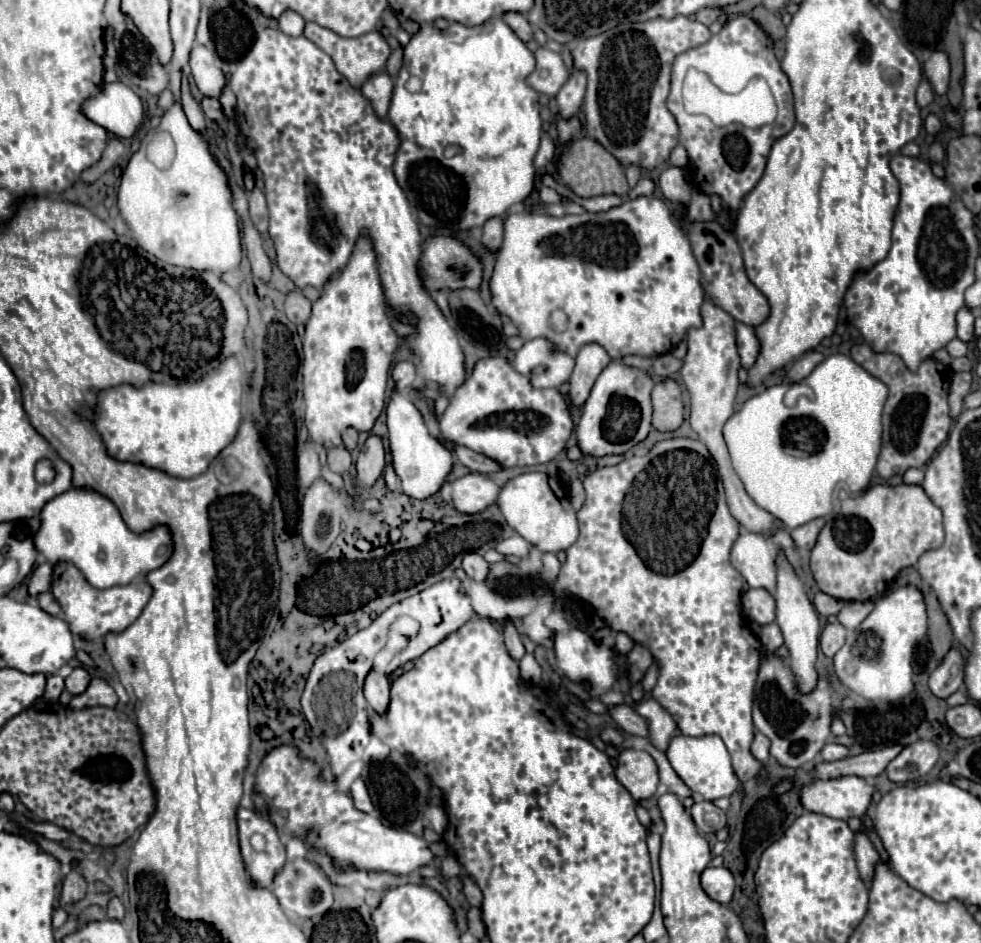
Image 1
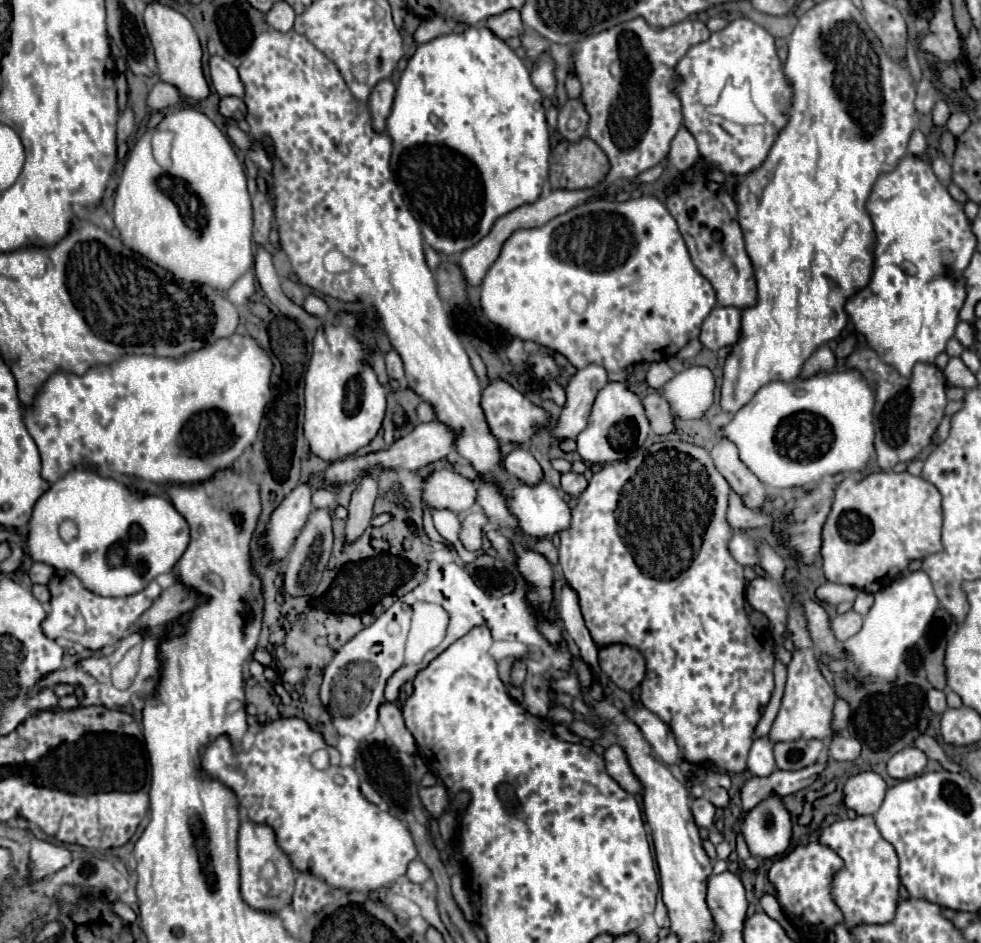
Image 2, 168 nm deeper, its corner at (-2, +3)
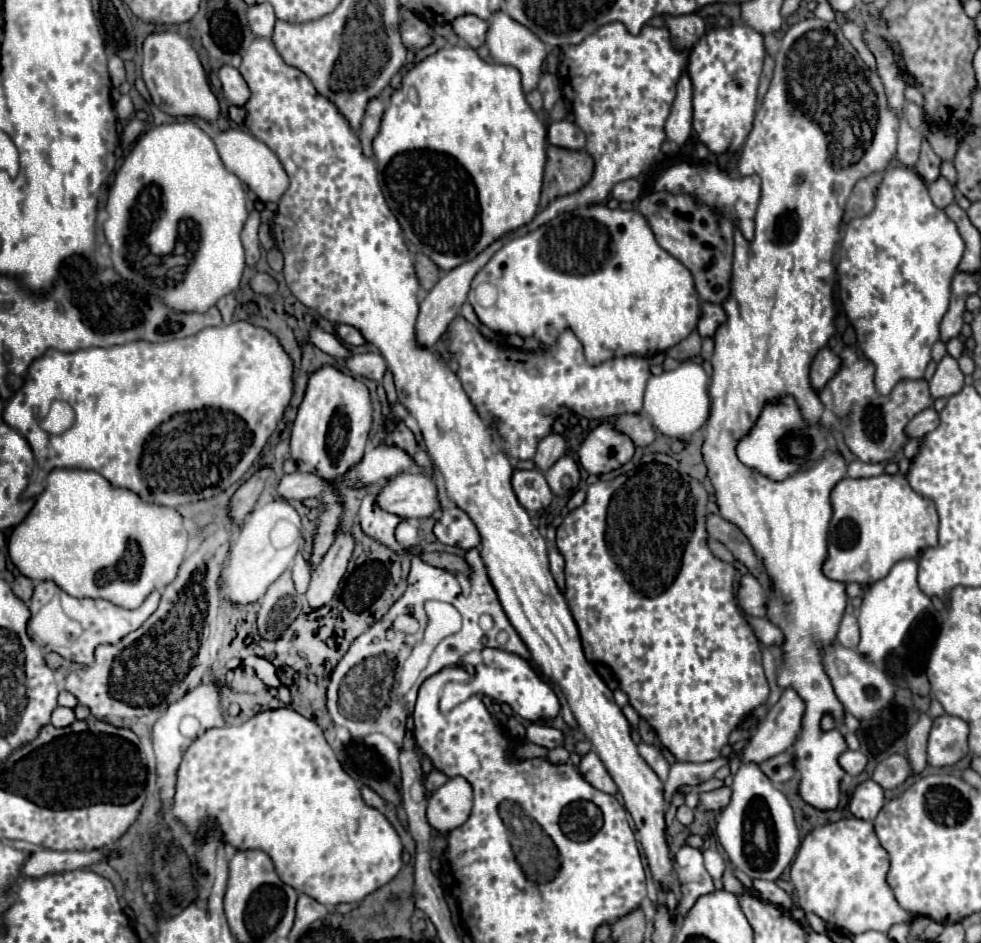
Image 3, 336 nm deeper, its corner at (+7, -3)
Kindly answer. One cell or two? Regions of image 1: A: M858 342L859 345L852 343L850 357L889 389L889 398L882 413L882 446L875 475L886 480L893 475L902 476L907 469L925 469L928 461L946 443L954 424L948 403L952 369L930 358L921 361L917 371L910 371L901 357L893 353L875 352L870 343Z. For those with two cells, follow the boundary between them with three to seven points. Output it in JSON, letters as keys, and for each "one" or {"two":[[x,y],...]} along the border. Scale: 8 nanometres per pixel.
{"A":"one"}

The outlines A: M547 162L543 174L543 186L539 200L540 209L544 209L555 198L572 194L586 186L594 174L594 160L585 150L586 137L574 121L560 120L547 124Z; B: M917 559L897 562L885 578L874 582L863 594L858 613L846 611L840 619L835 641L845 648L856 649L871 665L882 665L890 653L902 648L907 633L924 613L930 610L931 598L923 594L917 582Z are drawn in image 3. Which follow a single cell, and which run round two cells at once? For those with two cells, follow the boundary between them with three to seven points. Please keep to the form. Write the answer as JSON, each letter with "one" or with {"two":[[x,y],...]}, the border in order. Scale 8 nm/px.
{"A":{"two":[[548,144],[557,145],[562,148],[584,149]]},"B":{"two":[[857,614],[858,642],[856,648]]}}

